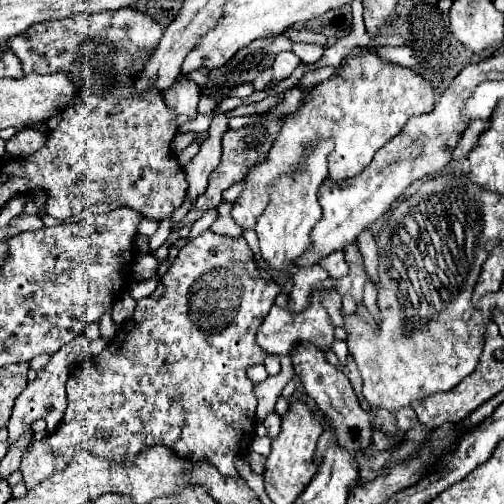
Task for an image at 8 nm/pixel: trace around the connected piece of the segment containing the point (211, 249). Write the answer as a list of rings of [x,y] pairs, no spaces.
[[[205,231],[203,235],[199,235],[197,239],[189,241],[177,255],[177,259],[171,263],[171,267],[167,269],[167,273],[161,277],[161,283],[165,285],[165,293],[161,299],[151,299],[151,297],[145,297],[145,299],[139,299],[137,301],[137,307],[135,307],[135,313],[133,317],[123,323],[121,331],[115,335],[115,339],[109,341],[107,349],[103,353],[99,353],[97,357],[89,359],[85,365],[81,363],[79,367],[79,375],[73,373],[66,384],[67,401],[68,405],[65,410],[63,421],[57,425],[55,433],[35,441],[29,451],[23,455],[23,461],[21,461],[21,473],[23,473],[23,481],[27,485],[27,489],[33,489],[37,483],[41,483],[43,479],[47,479],[49,475],[57,473],[57,471],[63,471],[65,465],[69,463],[69,459],[73,459],[73,455],[81,449],[89,449],[93,451],[95,455],[103,455],[103,457],[113,457],[115,461],[131,461],[143,447],[147,445],[155,445],[155,443],[161,443],[169,449],[173,449],[175,453],[191,459],[191,461],[203,461],[207,459],[209,463],[213,463],[219,473],[223,473],[225,477],[237,477],[237,469],[235,469],[235,459],[243,455],[243,449],[249,447],[251,443],[251,437],[253,437],[253,427],[255,427],[255,405],[257,405],[257,397],[253,393],[253,383],[249,381],[247,377],[247,367],[251,367],[253,363],[263,363],[267,353],[255,343],[255,333],[261,325],[261,321],[265,319],[265,315],[269,313],[277,293],[281,293],[281,287],[275,283],[275,281],[265,281],[259,271],[257,271],[257,265],[255,265],[255,259],[253,259],[253,253],[251,249],[247,247],[247,241],[243,237],[237,237],[237,239],[231,239],[231,237],[225,237],[225,235],[217,235],[213,231]]]

